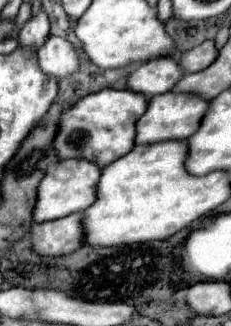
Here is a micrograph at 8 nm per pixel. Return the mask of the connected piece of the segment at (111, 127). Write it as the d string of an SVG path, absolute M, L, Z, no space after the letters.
M100 90L76 100L60 116L58 134L54 136L54 152L58 160L92 160L98 168L108 166L134 146L134 122L146 112L148 98L130 90Z

